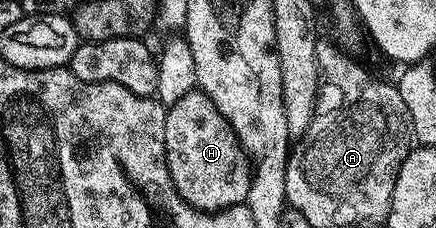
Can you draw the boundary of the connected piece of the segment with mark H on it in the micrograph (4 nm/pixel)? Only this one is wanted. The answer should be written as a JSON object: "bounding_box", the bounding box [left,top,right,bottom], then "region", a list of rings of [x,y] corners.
{"bounding_box":[164,90,254,212],"region":[[[193,90],[167,105],[164,153],[170,178],[188,204],[213,212],[247,201],[254,164],[235,129],[207,93]]]}

